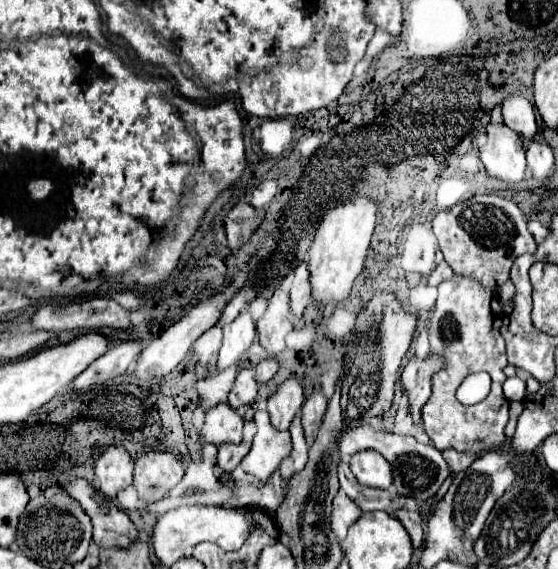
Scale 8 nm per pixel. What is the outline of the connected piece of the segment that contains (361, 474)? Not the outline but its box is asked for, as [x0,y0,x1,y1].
[349,451,393,489]

